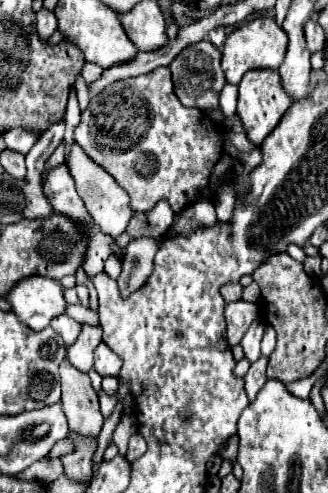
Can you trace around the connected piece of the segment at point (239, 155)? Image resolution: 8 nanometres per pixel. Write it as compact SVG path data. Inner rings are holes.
M162 66L148 74L114 82L112 86L108 86L108 90L102 90L98 96L94 96L86 112L82 114L82 122L74 130L74 140L128 192L130 204L136 212L148 212L160 200L168 200L172 210L180 212L182 208L198 200L214 200L218 188L224 182L234 184L236 198L244 198L250 192L248 174L262 162L260 148L254 148L250 153L241 152L232 145L225 132L223 140L220 134L220 126L210 120L202 110L186 108L180 104L172 88L170 70ZM234 158L238 159L238 164L234 164Z

